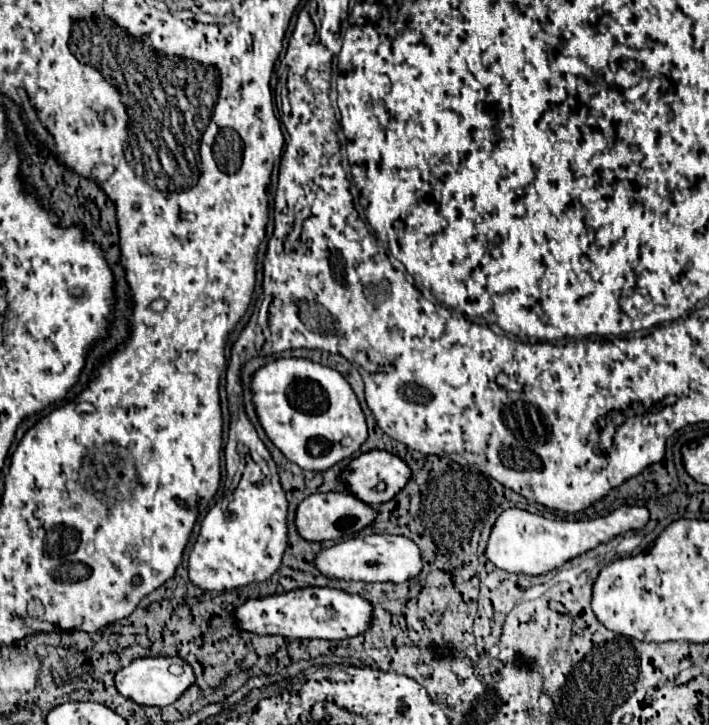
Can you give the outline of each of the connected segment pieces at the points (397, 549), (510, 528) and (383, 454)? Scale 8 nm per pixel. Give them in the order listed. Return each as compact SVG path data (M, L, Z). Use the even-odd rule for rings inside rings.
M370 534L364 538L350 538L344 542L334 544L332 548L324 548L316 556L316 568L328 576L328 578L340 578L340 580L362 580L362 582L392 582L402 584L406 580L412 580L422 570L422 556L418 546L406 538L406 536L388 536L388 534Z
M622 506L604 518L584 520L584 522L548 520L544 516L526 510L510 508L496 520L492 528L486 548L486 558L504 572L542 576L628 530L642 530L646 522L648 522L648 510L644 506Z
M370 450L348 464L342 480L362 502L376 506L392 500L406 486L410 476L410 466L400 456L386 450ZM378 482L386 484L382 492L376 492Z

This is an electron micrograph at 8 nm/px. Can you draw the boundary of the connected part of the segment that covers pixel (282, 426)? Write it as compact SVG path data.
M280 358L262 366L252 378L252 400L262 428L274 446L304 470L324 472L350 458L368 438L360 402L344 376L302 358Z

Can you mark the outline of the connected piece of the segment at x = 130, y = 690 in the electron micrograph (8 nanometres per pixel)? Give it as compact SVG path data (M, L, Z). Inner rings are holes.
M156 656L156 658L136 658L130 666L122 668L116 674L116 688L122 696L134 700L140 706L168 706L172 702L176 702L192 684L196 682L194 670L188 662L180 660L180 658L170 658L170 656ZM172 664L180 664L184 666L184 672L180 676L172 674L168 668Z

